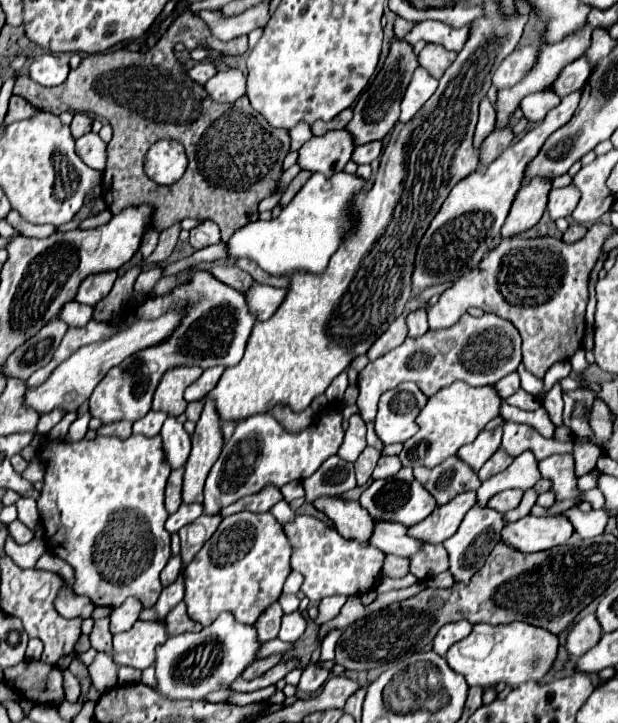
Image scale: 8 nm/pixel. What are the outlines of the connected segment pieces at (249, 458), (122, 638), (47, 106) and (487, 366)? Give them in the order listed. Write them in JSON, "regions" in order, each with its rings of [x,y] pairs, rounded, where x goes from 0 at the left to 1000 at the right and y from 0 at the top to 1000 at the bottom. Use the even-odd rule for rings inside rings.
{"regions":[[[[531,562],[515,570],[511,581],[489,598],[466,598],[440,573],[414,573],[388,581],[375,606],[362,614],[362,622],[343,645],[330,672],[330,711],[346,714],[356,703],[395,689],[398,683],[417,683],[427,672],[440,669],[456,675],[460,669],[505,658],[531,631],[540,631],[553,614],[553,562]]],[[[220,860],[210,871],[184,880],[181,913],[191,921],[214,921],[233,927],[252,913],[252,893],[272,882],[265,860]]],[[[294,17],[259,58],[239,72],[184,69],[139,77],[126,94],[113,97],[110,111],[94,122],[71,122],[45,105],[29,105],[19,130],[36,133],[45,144],[71,155],[100,158],[107,152],[142,152],[178,169],[184,188],[175,199],[165,274],[181,296],[239,279],[252,288],[246,310],[256,318],[298,302],[327,299],[350,307],[359,318],[359,332],[369,335],[375,321],[417,304],[417,279],[447,260],[469,191],[466,180],[434,174],[434,169],[401,147],[398,133],[375,144],[346,141],[330,127],[327,116],[304,108],[298,89],[282,77],[282,64],[288,58],[307,71],[330,61],[374,77],[392,76],[401,69],[400,48],[359,58],[341,47],[330,28],[311,17]],[[259,191],[291,194],[307,221],[291,252],[275,257],[246,252],[230,235],[243,199]]],[[[751,434],[744,445],[728,454],[693,456],[680,467],[657,467],[650,479],[599,501],[583,515],[583,575],[589,578],[589,584],[605,584],[615,548],[657,526],[673,528],[693,550],[738,526],[757,528],[761,534],[796,534],[799,528],[806,528],[819,517],[828,517],[838,509],[838,503],[845,501],[841,476],[841,462],[828,451],[828,445],[812,443],[803,434],[783,434],[777,440]]]]}

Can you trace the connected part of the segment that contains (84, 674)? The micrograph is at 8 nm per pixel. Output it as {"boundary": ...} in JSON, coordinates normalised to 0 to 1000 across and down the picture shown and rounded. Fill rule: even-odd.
{"boundary":[[[121,903],[110,925],[128,939],[131,945],[131,961],[126,967],[126,971],[136,971],[136,965],[144,956],[147,941],[144,929],[141,928],[142,924],[128,916],[128,905]]]}

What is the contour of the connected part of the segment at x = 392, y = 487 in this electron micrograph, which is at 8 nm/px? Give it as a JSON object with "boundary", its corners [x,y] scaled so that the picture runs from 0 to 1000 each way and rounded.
{"boundary":[[[650,647],[641,658],[621,664],[608,664],[602,667],[589,683],[583,686],[583,697],[586,703],[595,705],[595,711],[605,719],[628,719],[628,722],[647,722],[654,728],[670,728],[676,722],[683,722],[686,716],[693,716],[699,711],[699,705],[706,703],[706,692],[702,686],[680,672],[680,667],[673,667],[673,661],[667,658],[667,647]]]}

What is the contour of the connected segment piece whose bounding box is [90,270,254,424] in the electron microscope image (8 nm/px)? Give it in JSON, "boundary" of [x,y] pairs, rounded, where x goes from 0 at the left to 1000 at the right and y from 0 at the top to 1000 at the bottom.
{"boundary":[[[307,373],[314,376],[307,393],[298,393],[285,398],[278,407],[265,412],[239,409],[239,415],[223,426],[223,432],[233,440],[252,440],[259,437],[278,418],[301,415],[301,434],[278,467],[265,473],[265,479],[230,484],[227,490],[217,490],[214,495],[204,495],[194,506],[181,509],[152,538],[146,548],[146,570],[152,578],[162,578],[168,586],[191,584],[191,581],[210,581],[220,584],[233,573],[239,573],[246,559],[246,545],[262,523],[262,517],[272,509],[282,506],[324,506],[324,509],[343,509],[343,506],[382,506],[395,490],[398,470],[408,459],[411,440],[401,432],[398,415],[392,404],[353,390],[346,382],[327,373]]]}

